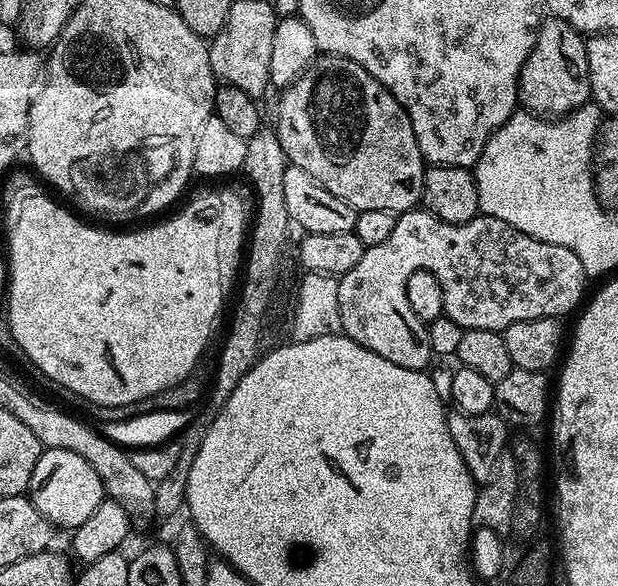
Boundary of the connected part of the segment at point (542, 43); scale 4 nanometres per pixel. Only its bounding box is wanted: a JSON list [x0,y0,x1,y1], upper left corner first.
[519,16,591,119]

